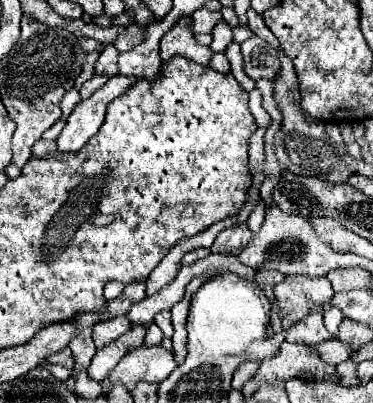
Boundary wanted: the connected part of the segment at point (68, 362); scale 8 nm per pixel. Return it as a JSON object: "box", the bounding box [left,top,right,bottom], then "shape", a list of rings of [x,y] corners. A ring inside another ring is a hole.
{"box":[43,347,73,369],"shape":[[[69,347],[65,349],[65,351],[61,351],[61,353],[55,353],[55,355],[51,355],[51,357],[47,357],[45,361],[43,361],[45,365],[55,365],[55,363],[61,363],[63,367],[69,367],[69,369],[73,369],[73,355],[69,353]]]}

